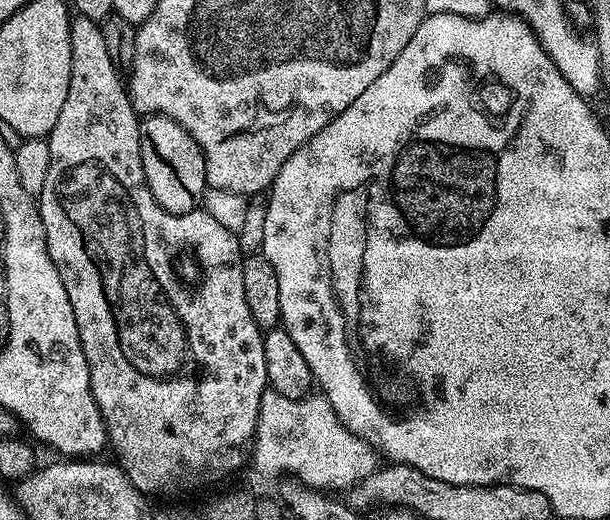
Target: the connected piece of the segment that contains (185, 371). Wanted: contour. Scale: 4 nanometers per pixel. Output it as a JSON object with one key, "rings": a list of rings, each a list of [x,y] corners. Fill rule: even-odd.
{"rings":[[[72,16],[71,30],[69,31],[69,43],[71,44],[71,66],[69,67],[69,95],[65,95],[65,107],[61,107],[61,115],[53,127],[53,131],[46,138],[47,146],[51,152],[51,162],[49,163],[49,175],[45,175],[45,187],[37,194],[37,204],[41,223],[45,227],[45,239],[47,240],[47,250],[51,256],[52,263],[57,267],[61,275],[61,283],[65,283],[65,295],[69,295],[69,303],[73,307],[73,319],[77,319],[77,335],[81,335],[81,347],[85,351],[85,363],[89,363],[89,383],[93,391],[93,399],[99,408],[99,414],[103,416],[103,425],[107,428],[107,439],[110,448],[115,448],[114,460],[123,469],[125,475],[133,483],[133,487],[142,495],[148,493],[175,493],[178,489],[187,489],[190,485],[203,485],[206,481],[215,481],[218,477],[223,477],[226,473],[231,473],[243,461],[243,448],[248,448],[249,442],[255,433],[255,423],[257,421],[257,411],[261,405],[261,395],[263,390],[268,388],[267,372],[265,371],[265,347],[263,346],[264,330],[260,329],[259,324],[253,319],[249,311],[249,303],[245,303],[245,283],[241,283],[241,271],[243,270],[243,258],[245,256],[239,248],[239,238],[236,234],[230,233],[213,215],[204,213],[202,208],[195,209],[192,213],[170,213],[165,211],[153,199],[153,195],[147,186],[145,171],[141,163],[141,147],[139,146],[139,122],[135,108],[131,106],[131,97],[127,94],[127,87],[120,70],[115,68],[113,59],[109,59],[109,47],[105,47],[105,35],[100,22],[91,21],[88,17]]]}

